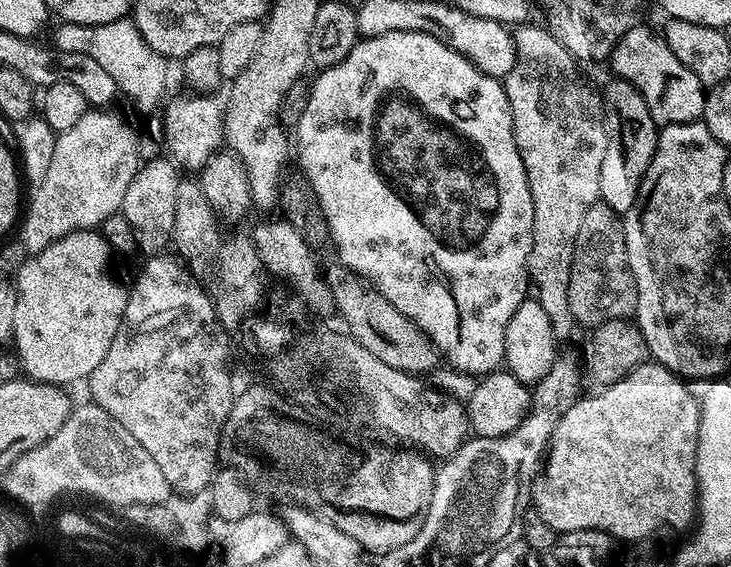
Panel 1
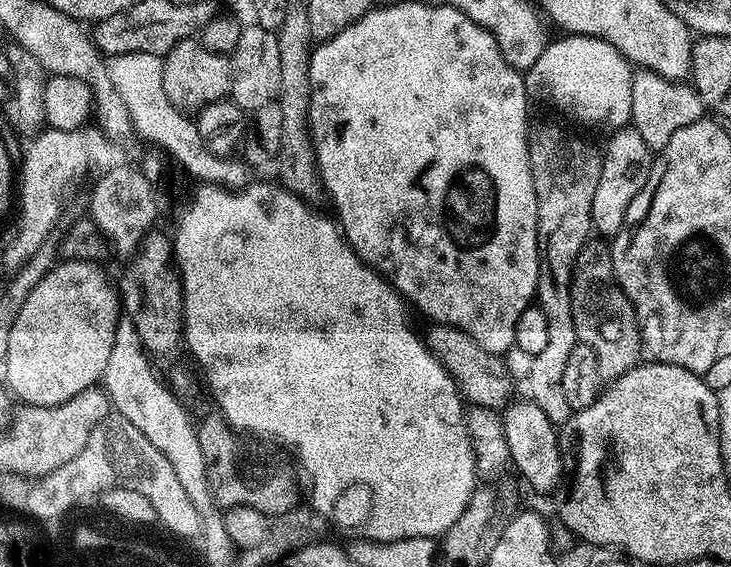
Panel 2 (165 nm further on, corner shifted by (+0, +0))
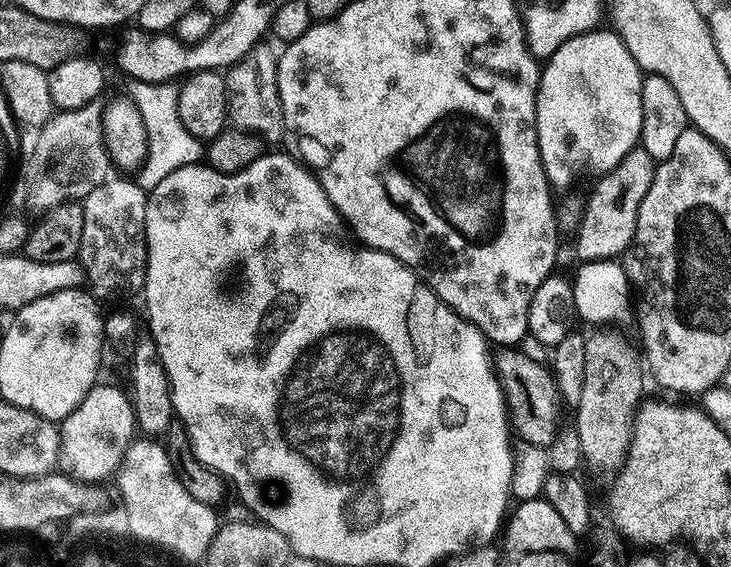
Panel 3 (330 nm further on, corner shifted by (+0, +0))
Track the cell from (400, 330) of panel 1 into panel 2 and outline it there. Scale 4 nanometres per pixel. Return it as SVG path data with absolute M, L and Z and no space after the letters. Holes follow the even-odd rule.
M435 322L427 325L428 333L423 333L424 345L432 352L432 357L439 362L452 376L456 388L461 397L469 405L477 404L487 408L503 409L509 403L508 395L514 392L514 381L507 370L500 370L504 365L503 359L497 353L487 352L474 338L467 336L462 330L458 330L449 324L437 324Z

